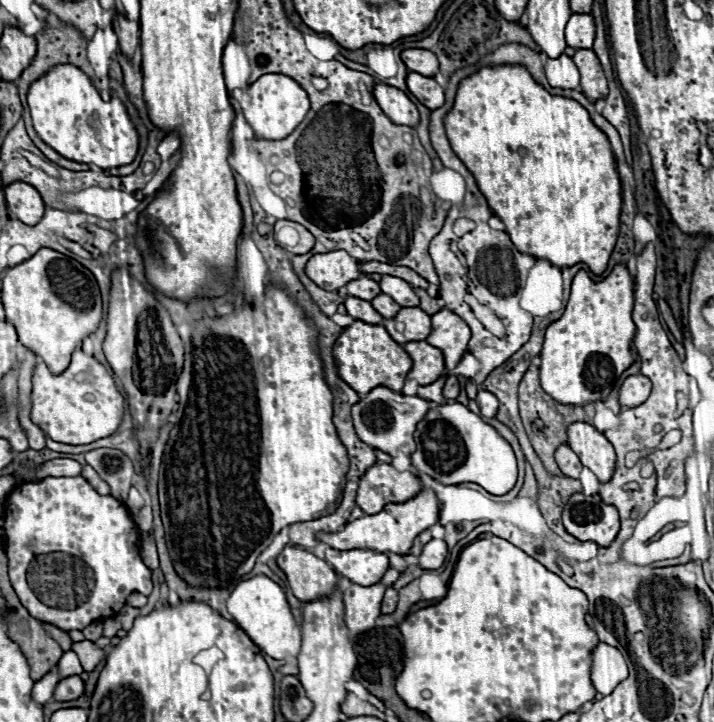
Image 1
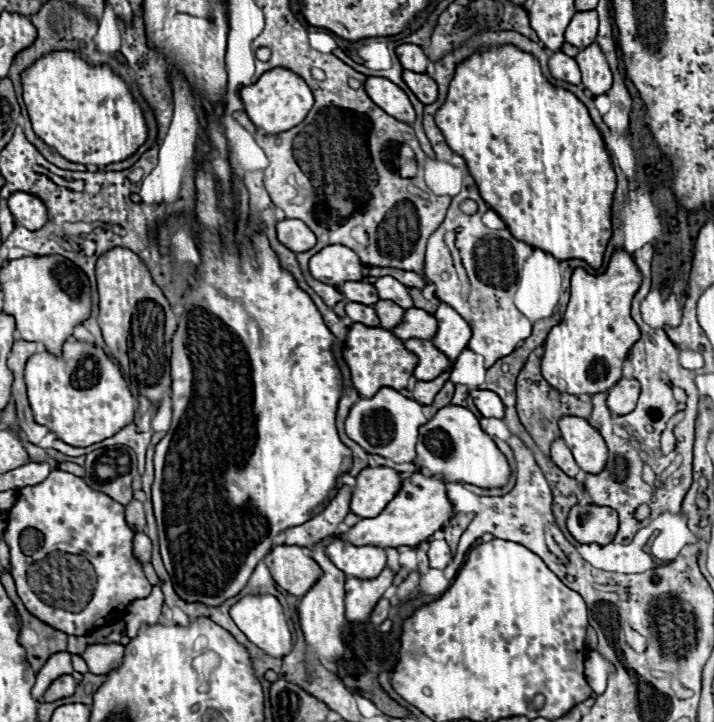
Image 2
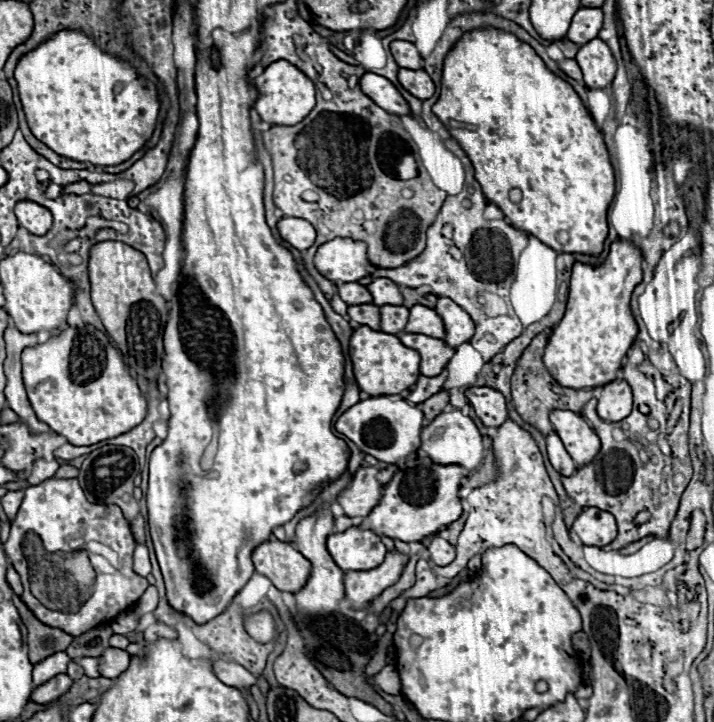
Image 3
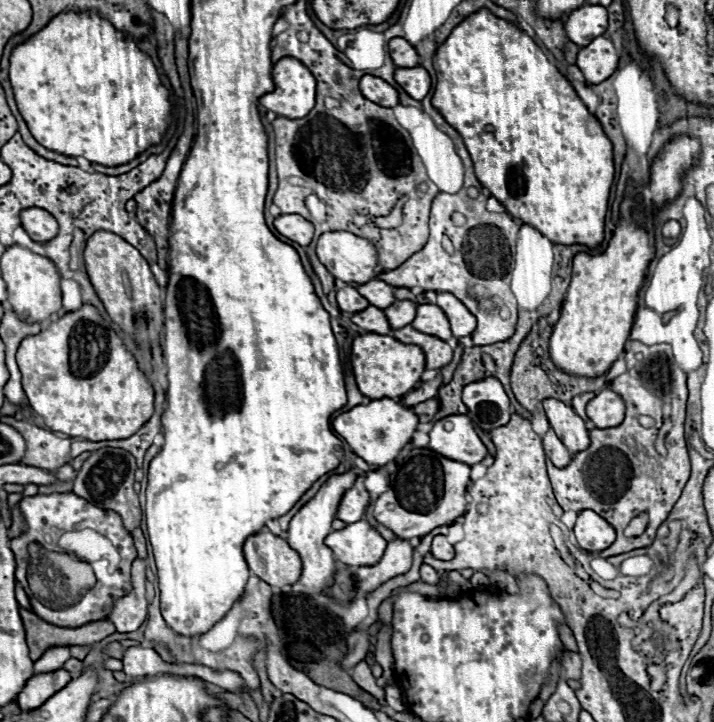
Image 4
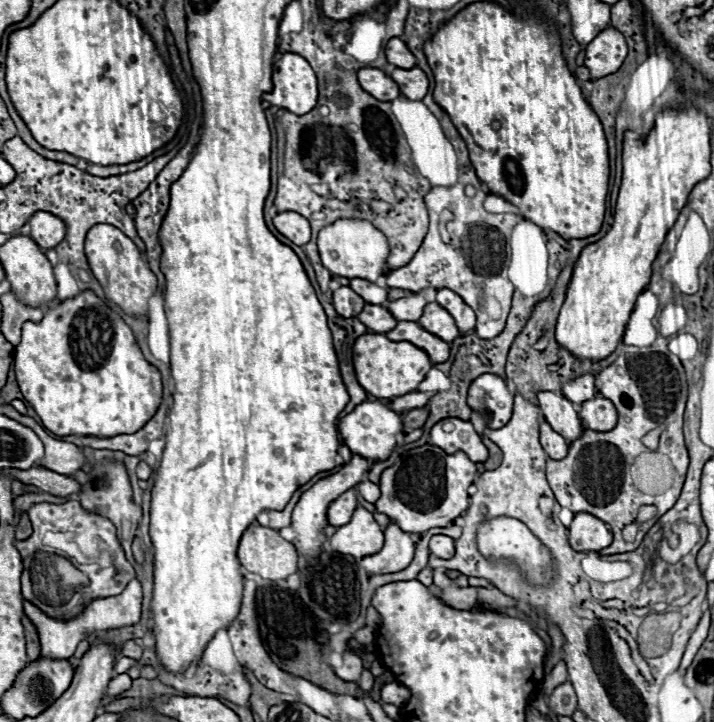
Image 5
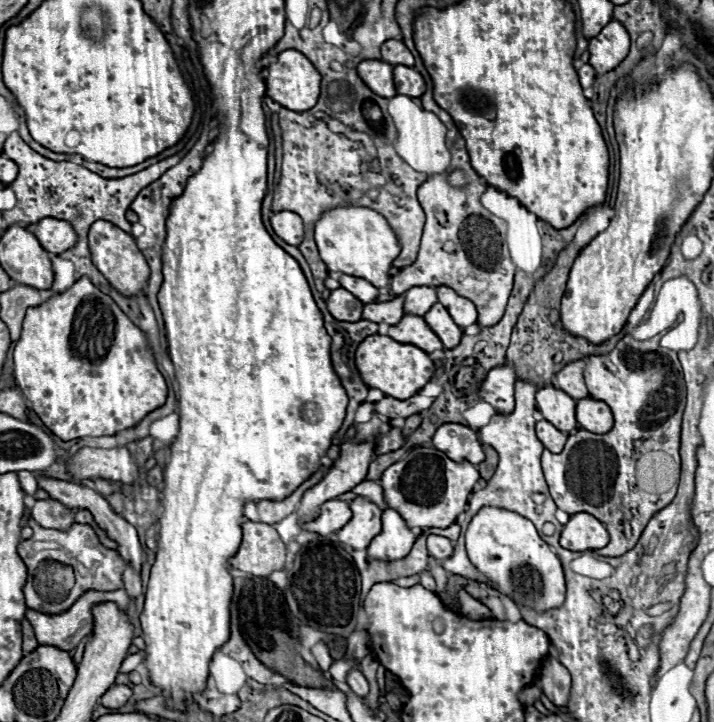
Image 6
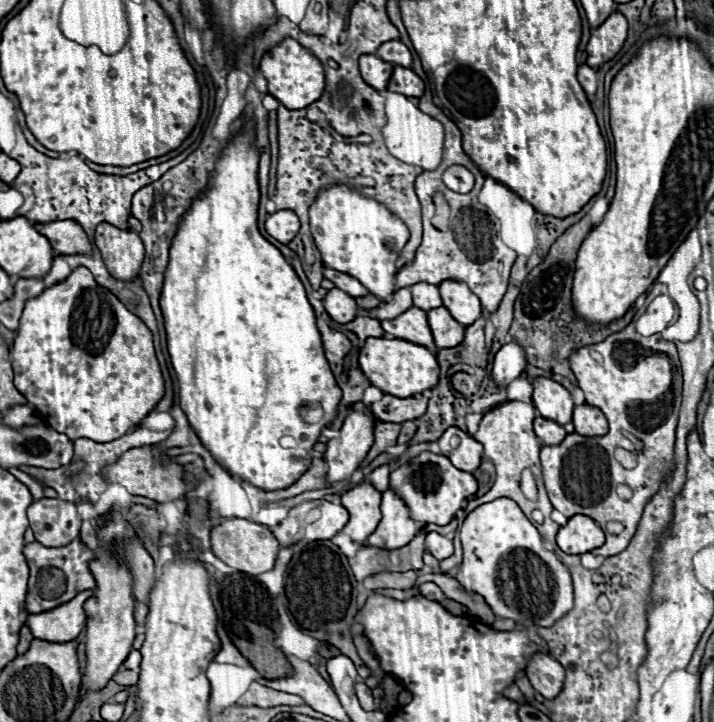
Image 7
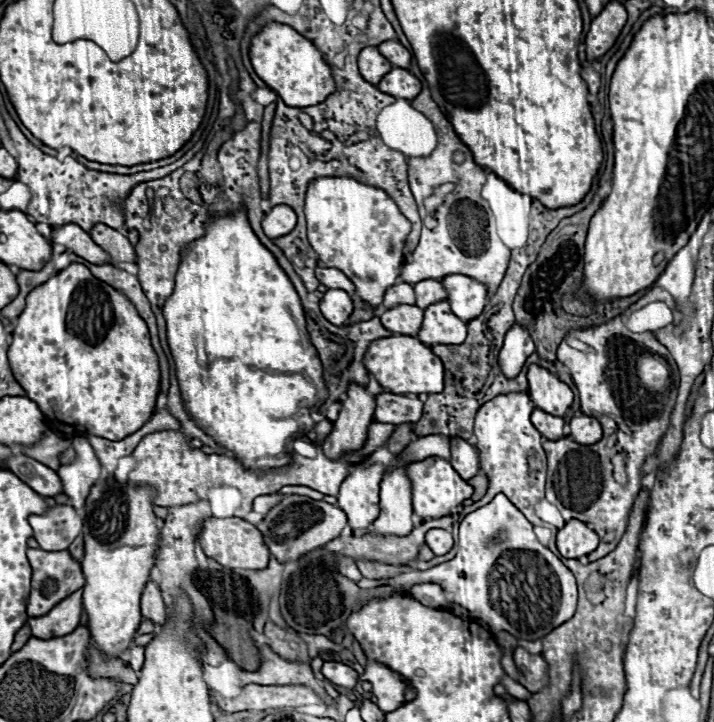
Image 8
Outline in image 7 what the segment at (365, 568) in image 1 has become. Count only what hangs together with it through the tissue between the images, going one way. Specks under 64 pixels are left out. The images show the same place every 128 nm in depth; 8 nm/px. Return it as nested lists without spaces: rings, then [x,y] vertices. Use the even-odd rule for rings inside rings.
[[[362,482],[360,486],[348,490],[342,496],[342,506],[350,512],[350,520],[344,526],[344,534],[352,538],[356,544],[364,544],[366,538],[376,530],[380,522],[380,492]]]

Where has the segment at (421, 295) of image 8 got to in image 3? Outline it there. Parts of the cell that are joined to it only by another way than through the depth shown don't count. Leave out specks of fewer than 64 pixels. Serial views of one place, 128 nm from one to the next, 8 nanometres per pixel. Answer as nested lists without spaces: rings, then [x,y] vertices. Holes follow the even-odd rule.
[[[380,306],[382,314],[382,332],[398,334],[404,330],[404,324],[408,322],[408,308],[406,306]]]

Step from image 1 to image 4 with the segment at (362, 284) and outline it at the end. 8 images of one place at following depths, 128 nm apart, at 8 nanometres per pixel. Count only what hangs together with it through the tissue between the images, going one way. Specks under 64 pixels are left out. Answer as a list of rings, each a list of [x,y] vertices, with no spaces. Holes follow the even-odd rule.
[[[346,286],[342,290],[338,290],[336,294],[338,306],[342,312],[360,312],[360,308],[368,308],[368,300],[364,296],[360,296],[360,292],[356,292],[356,288]]]

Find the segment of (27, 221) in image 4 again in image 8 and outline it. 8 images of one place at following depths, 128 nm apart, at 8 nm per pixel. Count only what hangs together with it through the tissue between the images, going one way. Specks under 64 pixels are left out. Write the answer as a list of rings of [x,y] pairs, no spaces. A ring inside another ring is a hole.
[[[64,224],[52,228],[52,242],[58,246],[64,246],[66,250],[74,252],[76,256],[92,262],[92,264],[108,264],[108,254],[94,244],[88,232],[84,232],[78,224]]]

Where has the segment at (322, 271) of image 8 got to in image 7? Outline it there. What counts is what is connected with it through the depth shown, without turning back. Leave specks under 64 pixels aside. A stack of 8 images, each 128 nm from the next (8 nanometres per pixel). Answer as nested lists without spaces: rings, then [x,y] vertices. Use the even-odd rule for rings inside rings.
[[[326,268],[326,270],[324,270],[324,278],[332,280],[332,282],[336,284],[336,288],[348,292],[352,298],[360,298],[360,296],[366,296],[366,294],[368,294],[368,290],[366,290],[356,278],[348,276],[348,274],[342,274],[342,272],[338,272],[338,270]]]

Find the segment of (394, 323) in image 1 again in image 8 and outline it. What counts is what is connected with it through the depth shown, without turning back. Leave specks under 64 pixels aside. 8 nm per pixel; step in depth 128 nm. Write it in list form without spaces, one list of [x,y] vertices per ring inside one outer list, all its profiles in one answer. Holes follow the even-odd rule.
[[[448,302],[430,304],[424,310],[424,322],[418,332],[418,338],[432,344],[462,344],[466,338],[466,322],[452,314]]]

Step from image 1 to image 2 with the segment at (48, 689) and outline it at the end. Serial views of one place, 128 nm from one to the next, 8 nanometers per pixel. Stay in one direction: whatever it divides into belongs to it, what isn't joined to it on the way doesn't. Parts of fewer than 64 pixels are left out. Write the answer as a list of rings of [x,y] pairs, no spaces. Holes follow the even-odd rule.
[[[58,652],[54,654],[46,664],[44,668],[36,674],[36,684],[32,688],[32,696],[36,700],[42,700],[44,692],[48,690],[48,684],[52,684],[52,680],[64,676],[64,674],[72,674],[72,662],[70,662],[70,654],[68,652]]]

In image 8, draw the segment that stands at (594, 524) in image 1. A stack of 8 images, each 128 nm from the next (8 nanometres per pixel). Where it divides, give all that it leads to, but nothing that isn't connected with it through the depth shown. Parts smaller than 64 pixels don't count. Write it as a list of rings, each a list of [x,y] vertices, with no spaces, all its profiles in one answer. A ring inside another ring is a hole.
[[[570,520],[564,528],[558,530],[556,546],[566,558],[580,558],[584,554],[590,554],[598,546],[598,542],[600,538],[592,528],[588,528],[580,520]]]

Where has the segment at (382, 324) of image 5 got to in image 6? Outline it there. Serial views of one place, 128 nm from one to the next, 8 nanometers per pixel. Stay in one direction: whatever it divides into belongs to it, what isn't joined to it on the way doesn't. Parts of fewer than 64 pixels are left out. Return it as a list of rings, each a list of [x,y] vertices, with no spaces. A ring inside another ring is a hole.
[[[394,298],[390,302],[372,302],[364,306],[364,320],[370,322],[384,322],[384,324],[396,324],[396,320],[400,320],[400,316],[404,316],[404,298]]]

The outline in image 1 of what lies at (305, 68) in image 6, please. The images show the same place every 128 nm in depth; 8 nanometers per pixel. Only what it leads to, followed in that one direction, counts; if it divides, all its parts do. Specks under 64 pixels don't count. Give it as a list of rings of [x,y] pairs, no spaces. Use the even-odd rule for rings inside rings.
[[[264,74],[256,82],[252,82],[246,92],[242,90],[240,106],[244,112],[246,122],[254,128],[256,136],[262,140],[282,140],[290,136],[294,128],[304,120],[306,112],[310,110],[310,100],[306,92],[300,88],[296,80],[284,74]]]

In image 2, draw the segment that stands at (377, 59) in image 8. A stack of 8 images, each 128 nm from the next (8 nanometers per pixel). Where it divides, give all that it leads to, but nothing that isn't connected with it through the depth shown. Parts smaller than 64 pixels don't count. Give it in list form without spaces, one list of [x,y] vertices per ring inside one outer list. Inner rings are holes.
[[[368,76],[366,92],[386,114],[394,116],[400,122],[408,122],[408,124],[414,122],[416,114],[414,114],[412,102],[404,94],[404,90],[400,90],[394,82],[390,82],[386,78]]]

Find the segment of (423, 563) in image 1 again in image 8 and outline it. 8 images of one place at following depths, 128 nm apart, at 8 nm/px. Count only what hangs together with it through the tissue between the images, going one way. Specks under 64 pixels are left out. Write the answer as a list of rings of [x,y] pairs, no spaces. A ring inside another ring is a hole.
[[[432,528],[426,532],[426,544],[436,556],[444,556],[452,550],[452,534],[442,528]]]

